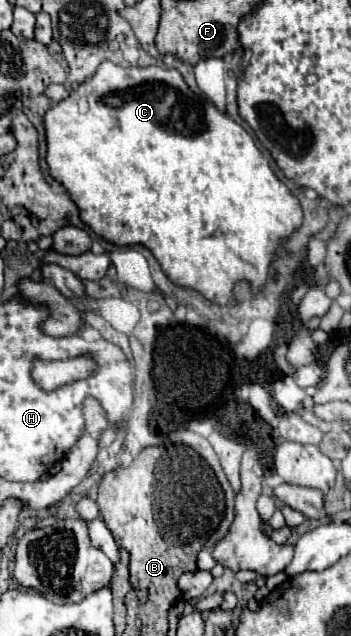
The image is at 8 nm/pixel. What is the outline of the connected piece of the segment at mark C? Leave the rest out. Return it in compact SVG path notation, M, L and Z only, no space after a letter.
M102 62L100 68L92 78L78 84L68 98L52 104L44 114L44 130L46 130L46 162L50 176L60 182L66 192L70 194L72 202L80 210L80 218L84 224L92 228L98 236L102 236L108 242L114 242L118 246L132 246L142 244L146 246L166 272L166 276L174 284L182 284L188 288L198 290L208 300L224 306L232 304L232 286L236 280L246 278L252 282L254 290L260 290L266 282L268 266L274 260L274 250L280 244L282 236L290 236L300 224L302 224L302 208L298 200L292 196L292 192L274 176L268 160L262 156L262 152L256 148L252 136L236 124L226 114L218 112L216 106L206 96L196 96L180 76L176 68L164 70L160 66L118 66L114 62Z

